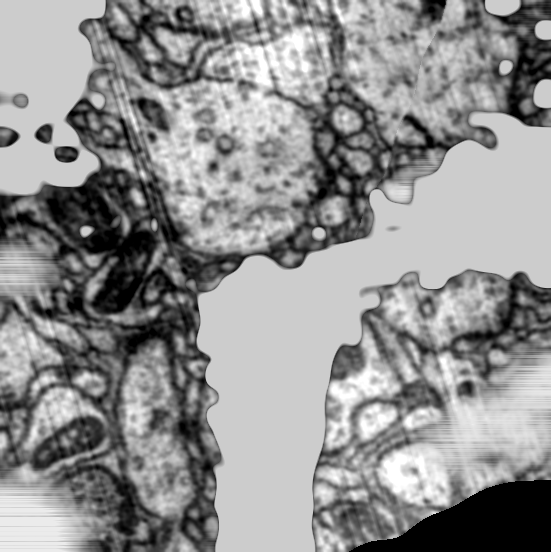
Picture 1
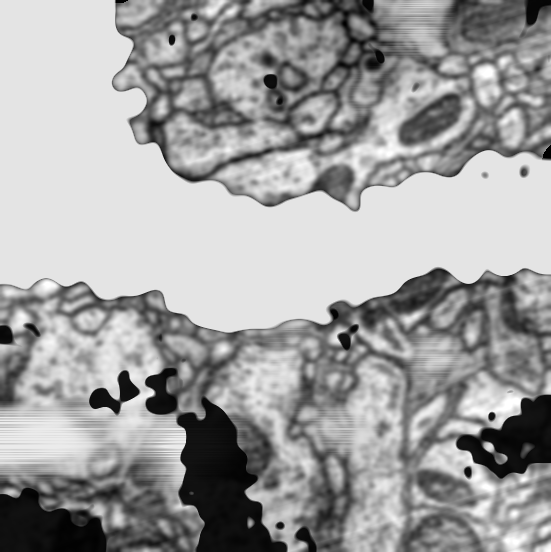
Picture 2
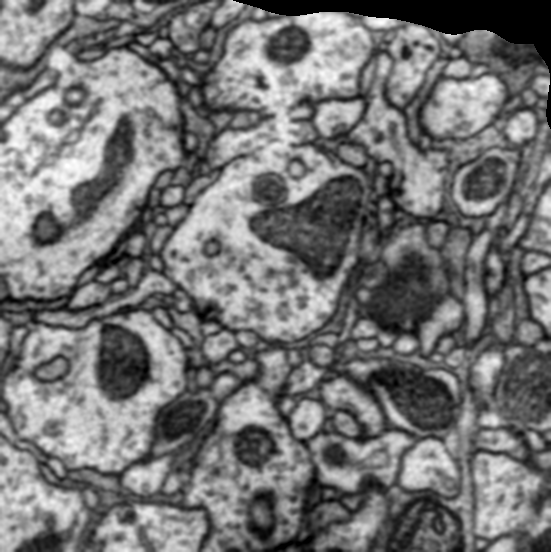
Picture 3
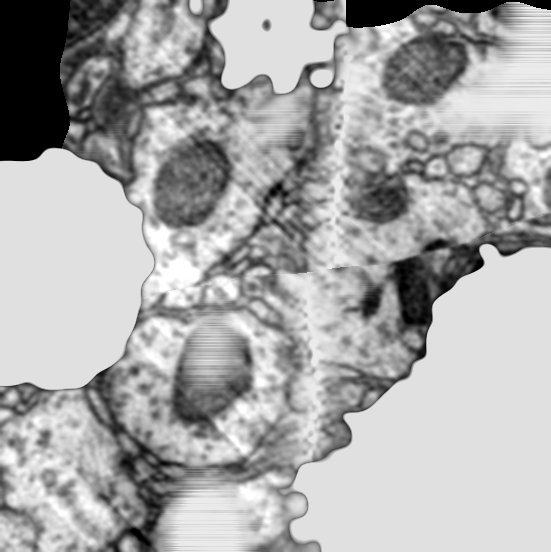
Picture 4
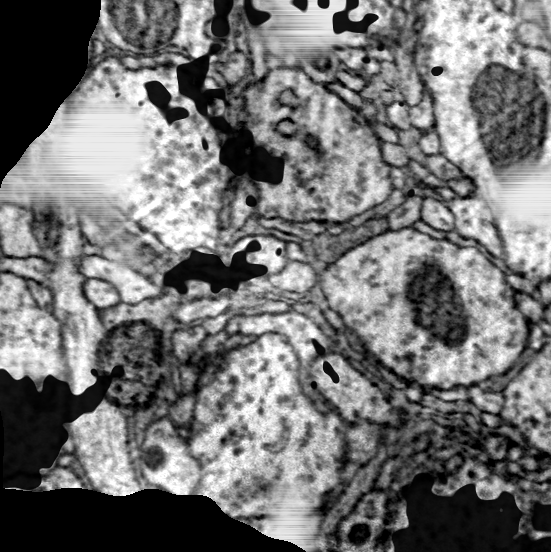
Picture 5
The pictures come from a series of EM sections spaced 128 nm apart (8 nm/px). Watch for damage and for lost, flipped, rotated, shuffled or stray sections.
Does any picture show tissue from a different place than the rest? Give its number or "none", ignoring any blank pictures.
none

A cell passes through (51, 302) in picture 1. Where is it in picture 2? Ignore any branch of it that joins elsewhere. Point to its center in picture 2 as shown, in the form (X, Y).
(470, 332)

